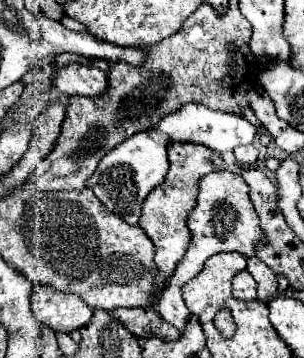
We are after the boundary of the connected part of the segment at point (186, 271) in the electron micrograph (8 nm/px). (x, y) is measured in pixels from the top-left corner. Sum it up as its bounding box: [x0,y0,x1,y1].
[158,171,264,331]

